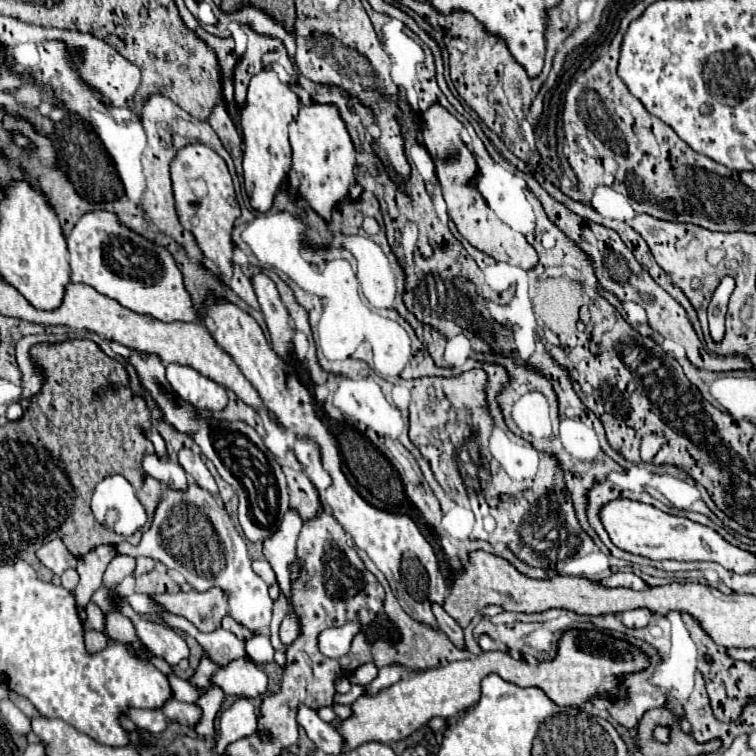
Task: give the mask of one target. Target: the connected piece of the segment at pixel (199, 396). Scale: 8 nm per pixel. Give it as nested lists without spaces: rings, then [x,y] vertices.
[[[170,363],[166,367],[166,379],[172,385],[174,393],[200,409],[220,411],[228,403],[226,389],[190,365]]]

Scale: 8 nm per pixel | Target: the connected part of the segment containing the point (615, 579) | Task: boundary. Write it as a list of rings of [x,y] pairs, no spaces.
[[[614,573],[608,579],[602,581],[606,587],[630,587],[630,589],[642,589],[648,587],[646,581],[642,581],[636,573]]]

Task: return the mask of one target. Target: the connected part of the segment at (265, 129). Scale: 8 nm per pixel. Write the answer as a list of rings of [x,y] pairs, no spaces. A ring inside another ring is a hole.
[[[270,67],[262,69],[250,79],[246,105],[240,111],[240,125],[244,137],[244,187],[250,197],[250,205],[266,213],[272,207],[272,199],[278,187],[284,187],[290,171],[290,141],[288,127],[298,115],[300,99],[290,83],[282,83]]]

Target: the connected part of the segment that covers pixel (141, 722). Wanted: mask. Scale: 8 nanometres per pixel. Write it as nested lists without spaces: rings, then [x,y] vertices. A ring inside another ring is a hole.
[[[128,707],[126,713],[144,731],[160,733],[166,727],[166,719],[164,719],[160,709],[136,709],[136,707]]]

